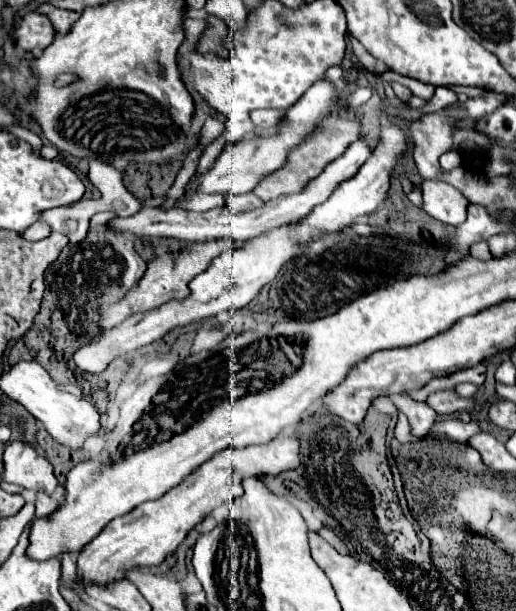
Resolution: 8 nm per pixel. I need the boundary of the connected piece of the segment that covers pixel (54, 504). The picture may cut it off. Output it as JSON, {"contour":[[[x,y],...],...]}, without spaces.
{"contour":[[[58,485],[54,495],[47,495],[39,492],[36,494],[35,515],[37,518],[44,518],[53,513],[58,507],[65,502],[64,487]]]}

